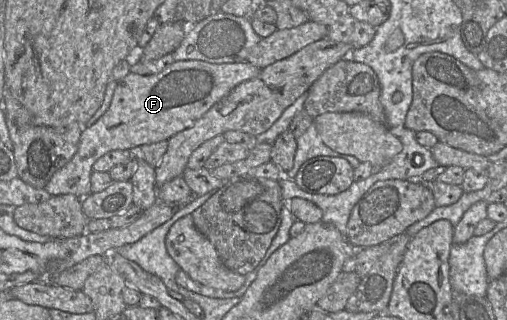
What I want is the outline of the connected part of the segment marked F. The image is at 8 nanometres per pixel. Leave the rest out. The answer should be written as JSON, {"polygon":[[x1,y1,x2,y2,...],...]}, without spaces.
{"polygon":[[179,60,174,61,172,64,167,66,164,70,157,74,151,74,151,75,140,75,137,73,130,72,127,74,124,78,117,81,117,86,115,88,115,92,111,101,111,104,108,108,108,110,92,125,86,127,80,136,80,141,78,145,77,152,73,156,73,158,62,168,60,168,58,171,56,171,53,176,51,177,50,181,45,186,45,190,49,192,51,195,60,195,60,194,74,194,79,198,84,198,87,195,89,195,91,192,91,174,94,171,93,165,94,163,102,157,104,154,106,154,109,151,112,150,134,150,135,156,136,156,136,150,144,145,144,144,152,144,156,142,160,142,162,140,168,140,173,135,177,134,178,132,184,130,185,128,192,125,196,120,201,118,213,105,215,105,217,102,219,102,222,98,227,96,238,84,251,80,255,77,257,77,260,73,261,69,257,66,251,64,248,61,244,62,234,62,234,63,211,63,206,62,203,60]]}

